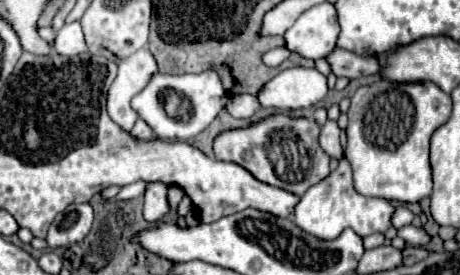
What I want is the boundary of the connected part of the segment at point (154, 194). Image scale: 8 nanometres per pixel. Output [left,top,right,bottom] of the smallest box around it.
[143,182,169,224]

